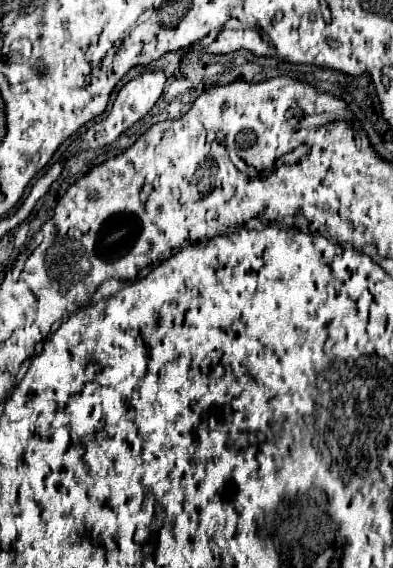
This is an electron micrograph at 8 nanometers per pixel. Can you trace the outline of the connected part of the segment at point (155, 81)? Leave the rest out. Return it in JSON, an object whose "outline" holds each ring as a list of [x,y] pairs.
{"outline":[[[154,69],[154,71],[144,71],[140,73],[138,77],[130,79],[116,95],[116,101],[112,105],[112,111],[106,119],[94,123],[84,135],[82,135],[82,141],[88,143],[88,147],[92,149],[98,149],[98,147],[104,147],[104,145],[110,145],[120,133],[124,133],[128,127],[132,127],[138,119],[142,119],[154,105],[156,101],[160,99],[162,95],[162,89],[164,89],[164,83],[166,83],[166,77],[164,77],[164,71],[162,69]]]}

